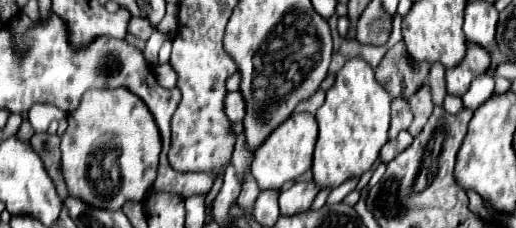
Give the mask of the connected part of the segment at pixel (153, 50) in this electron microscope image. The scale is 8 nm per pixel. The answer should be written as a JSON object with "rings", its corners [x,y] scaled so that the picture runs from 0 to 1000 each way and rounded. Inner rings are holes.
{"rings":[[[300,136],[285,180],[281,180],[281,215],[277,215],[277,241],[281,259],[300,294],[304,285],[304,232],[312,215],[312,197],[320,180],[335,180],[343,162],[343,136],[331,136],[331,145],[312,145],[312,136]]]}

